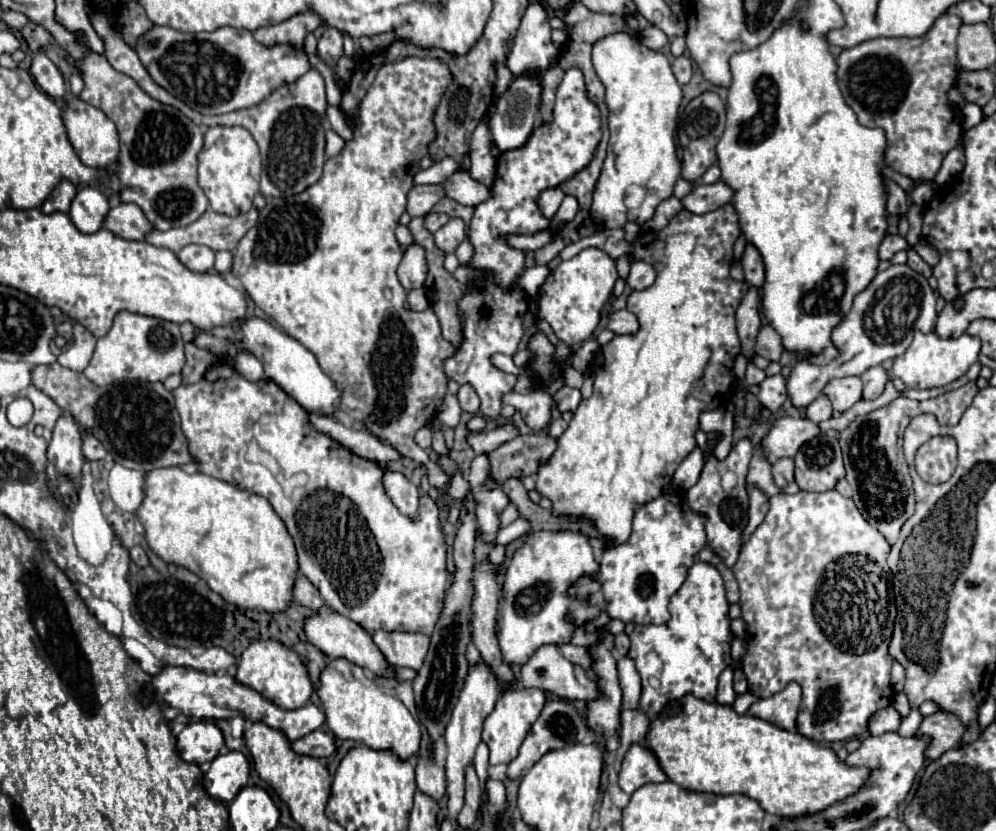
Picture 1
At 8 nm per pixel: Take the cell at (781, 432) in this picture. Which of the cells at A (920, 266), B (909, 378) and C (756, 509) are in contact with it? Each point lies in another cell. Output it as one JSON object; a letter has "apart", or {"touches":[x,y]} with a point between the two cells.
{"A":"apart","B":"apart","C":"apart"}

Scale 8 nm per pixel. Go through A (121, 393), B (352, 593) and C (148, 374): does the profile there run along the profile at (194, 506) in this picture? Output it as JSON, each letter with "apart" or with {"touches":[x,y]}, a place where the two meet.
{"A":{"touches":[164,467]},"B":{"touches":[266,500]},"C":"apart"}

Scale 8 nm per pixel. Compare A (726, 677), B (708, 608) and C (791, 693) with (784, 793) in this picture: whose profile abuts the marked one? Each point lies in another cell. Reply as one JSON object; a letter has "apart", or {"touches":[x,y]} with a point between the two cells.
{"A":{"touches":[723,704]},"B":{"touches":[696,698]},"C":{"touches":[771,722]}}

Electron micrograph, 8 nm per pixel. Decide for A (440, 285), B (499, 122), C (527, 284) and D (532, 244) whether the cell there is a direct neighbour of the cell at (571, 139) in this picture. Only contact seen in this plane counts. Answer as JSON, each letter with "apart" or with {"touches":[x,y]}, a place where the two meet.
{"A":{"touches":[460,317]},"B":{"touches":[522,143]},"C":{"touches":[522,288]},"D":{"touches":[523,234]}}

